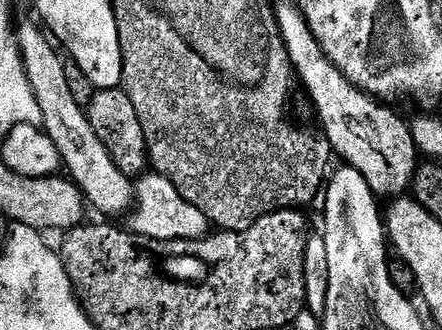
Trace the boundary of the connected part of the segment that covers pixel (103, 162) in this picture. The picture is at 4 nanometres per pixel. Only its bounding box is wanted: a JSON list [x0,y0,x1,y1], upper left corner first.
[17,22,133,216]

